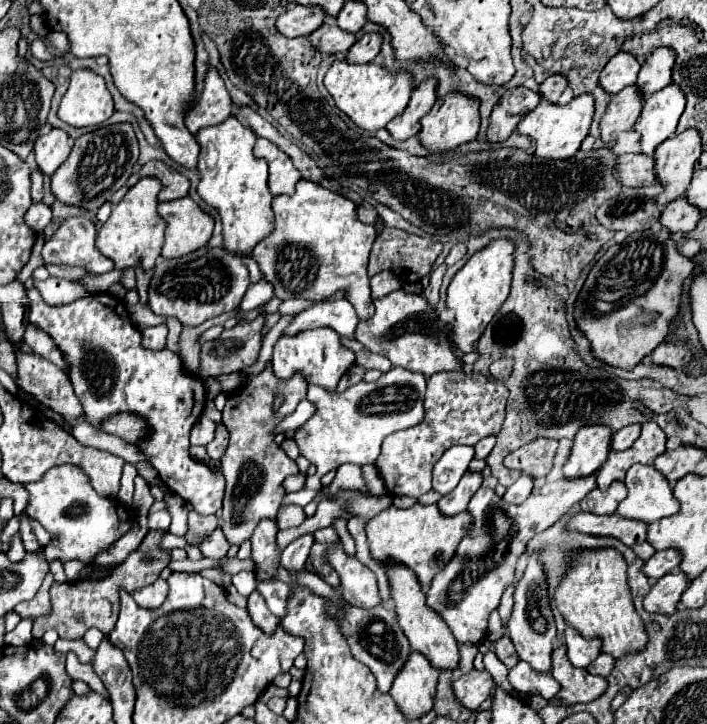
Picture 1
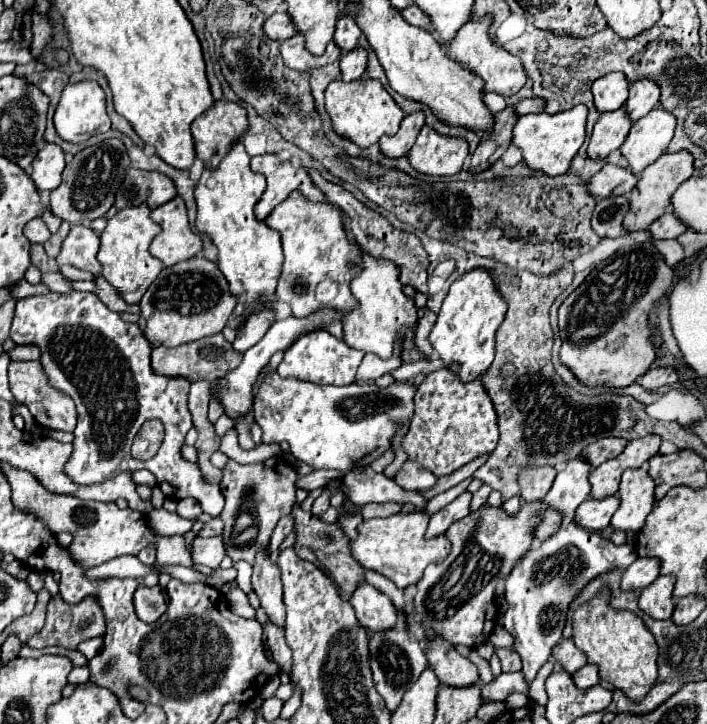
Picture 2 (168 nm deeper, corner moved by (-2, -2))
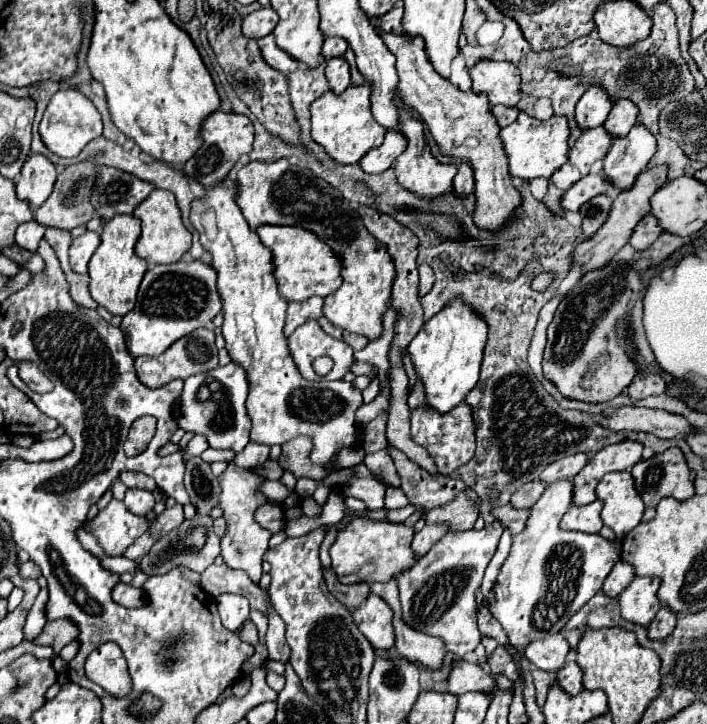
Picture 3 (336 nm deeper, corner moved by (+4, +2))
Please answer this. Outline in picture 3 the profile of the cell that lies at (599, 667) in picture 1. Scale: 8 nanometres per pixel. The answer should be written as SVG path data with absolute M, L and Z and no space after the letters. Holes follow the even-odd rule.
M569 661L557 671L557 681L569 695L577 695L583 689L583 671L575 661Z

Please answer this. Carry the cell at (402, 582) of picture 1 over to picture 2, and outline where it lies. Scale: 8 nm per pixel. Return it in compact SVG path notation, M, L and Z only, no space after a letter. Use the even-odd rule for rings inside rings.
M429 631L429 635L431 639L427 641L429 645L427 661L433 667L437 679L449 687L475 685L479 681L477 667L469 659L461 657L451 643L447 643L445 639L439 639L437 635L433 635L433 631Z

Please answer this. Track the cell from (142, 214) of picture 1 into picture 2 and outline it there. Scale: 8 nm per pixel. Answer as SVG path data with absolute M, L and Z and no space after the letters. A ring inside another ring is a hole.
M131 207L117 211L117 215L107 221L107 227L101 233L101 247L97 259L103 267L103 277L129 305L141 301L147 287L155 281L155 277L163 269L159 259L151 257L149 253L149 245L153 237L159 233L159 225L149 217L149 211L151 211L149 207Z

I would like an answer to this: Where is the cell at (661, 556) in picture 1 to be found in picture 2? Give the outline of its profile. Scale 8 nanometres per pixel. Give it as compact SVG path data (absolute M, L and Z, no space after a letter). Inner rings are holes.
M639 557L635 559L625 571L621 579L623 591L635 591L647 587L647 583L653 583L659 577L659 561L651 557Z

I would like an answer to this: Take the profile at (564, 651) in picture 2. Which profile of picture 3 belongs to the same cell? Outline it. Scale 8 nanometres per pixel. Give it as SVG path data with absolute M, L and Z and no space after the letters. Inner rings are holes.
M557 633L553 637L543 637L529 643L525 647L525 655L543 671L559 671L565 665L569 649L571 647L567 639L561 633Z

